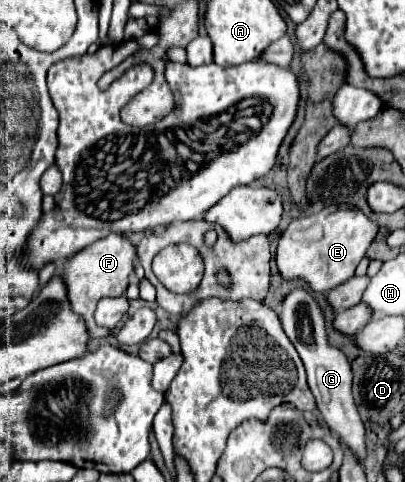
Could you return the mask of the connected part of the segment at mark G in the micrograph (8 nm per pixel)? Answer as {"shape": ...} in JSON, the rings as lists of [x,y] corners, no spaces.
{"shape":[[[294,288],[284,300],[280,302],[280,322],[284,326],[286,336],[298,350],[306,374],[308,374],[308,386],[316,398],[316,406],[320,410],[322,420],[328,424],[328,428],[338,434],[338,438],[354,450],[358,460],[364,460],[364,424],[360,420],[358,408],[352,398],[352,366],[348,358],[338,350],[336,346],[330,346],[328,332],[326,332],[326,320],[320,304],[314,300],[314,296],[306,288]]]}

